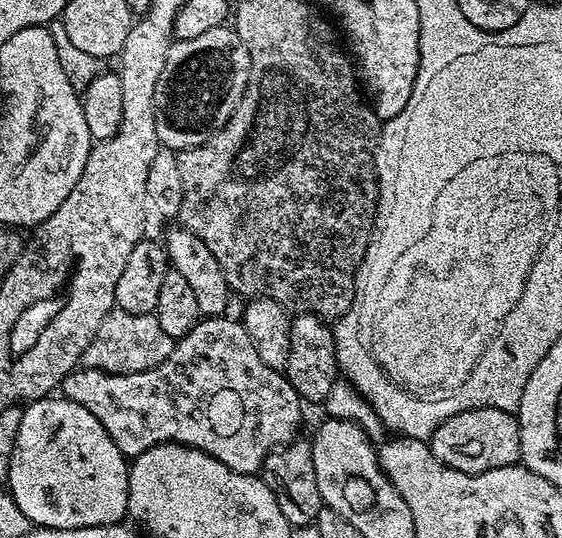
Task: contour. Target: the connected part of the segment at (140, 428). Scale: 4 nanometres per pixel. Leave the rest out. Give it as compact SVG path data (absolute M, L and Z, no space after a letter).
M227 315L201 319L200 323L194 326L194 330L190 330L190 334L186 334L181 340L176 341L170 358L166 358L166 362L162 362L150 370L142 370L134 374L112 376L110 379L109 373L103 372L101 368L86 368L80 366L60 383L59 391L68 400L78 402L78 406L86 406L86 410L90 410L90 414L94 414L94 418L98 418L98 422L105 424L110 438L114 438L118 450L122 450L125 457L135 458L141 456L143 452L159 444L185 444L191 448L202 450L214 458L218 458L218 462L222 462L222 466L230 466L230 470L238 470L247 476L259 473L263 469L265 458L269 453L279 447L285 447L297 437L299 433L297 430L302 420L302 407L304 407L304 402L301 400L300 395L297 394L297 391L290 386L288 378L279 369L266 366L262 362L262 358L258 358L258 350L250 338L250 334L246 334L243 323L239 319L228 319L229 317Z

